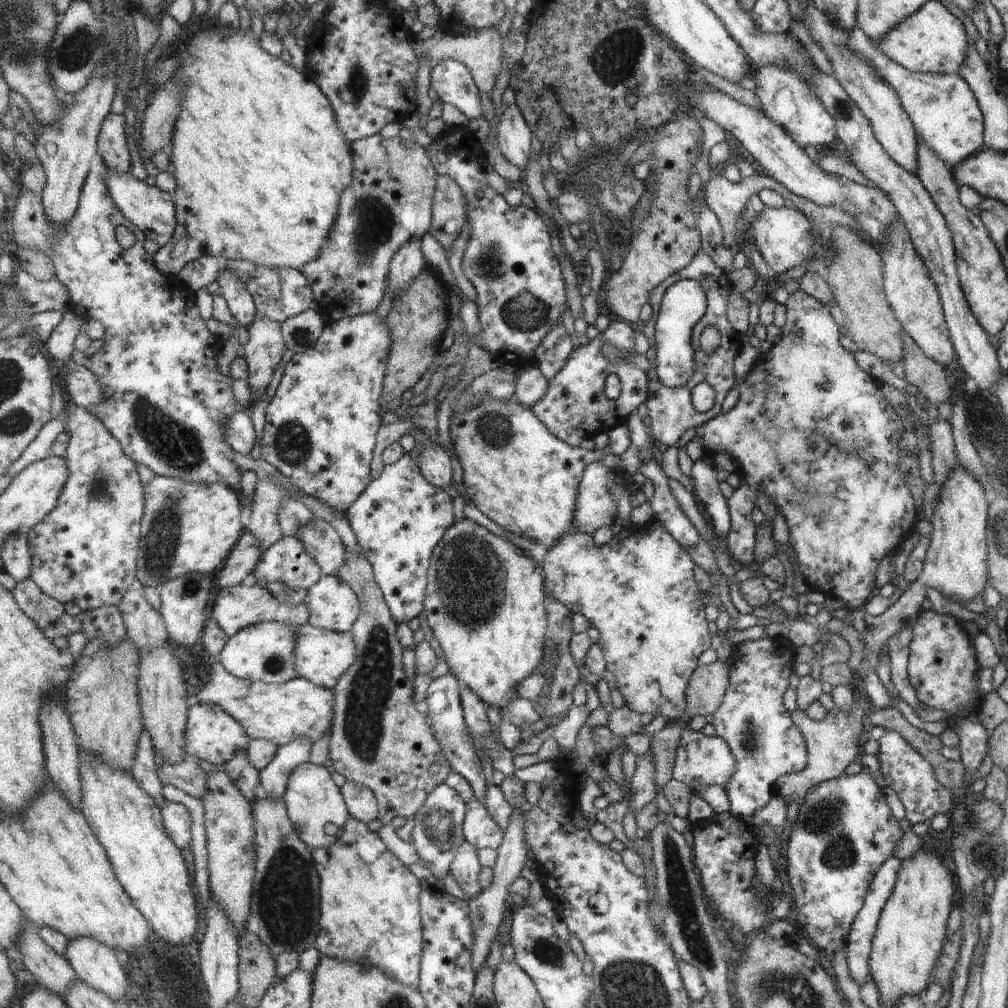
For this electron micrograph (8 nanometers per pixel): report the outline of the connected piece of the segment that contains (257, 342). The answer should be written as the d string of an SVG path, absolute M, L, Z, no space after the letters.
M257 316L246 331L248 340L244 345L244 358L250 371L248 385L251 391L251 402L246 412L250 415L251 405L265 396L286 349L279 322Z

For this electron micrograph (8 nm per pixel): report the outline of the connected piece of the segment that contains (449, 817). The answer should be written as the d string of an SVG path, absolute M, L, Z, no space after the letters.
M444 783L428 797L428 803L417 814L417 824L413 828L413 838L416 840L412 847L421 859L430 863L428 868L437 879L450 873L451 864L457 854L456 848L465 841L466 804L451 786Z

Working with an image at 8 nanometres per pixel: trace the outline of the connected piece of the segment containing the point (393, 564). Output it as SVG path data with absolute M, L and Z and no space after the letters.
M407 453L396 464L385 465L379 479L373 479L365 493L347 510L345 518L363 548L363 556L372 565L377 583L384 593L392 616L399 623L408 623L425 611L424 601L428 588L428 569L436 547L445 534L456 524L453 502L447 490L432 486L415 464L413 453Z

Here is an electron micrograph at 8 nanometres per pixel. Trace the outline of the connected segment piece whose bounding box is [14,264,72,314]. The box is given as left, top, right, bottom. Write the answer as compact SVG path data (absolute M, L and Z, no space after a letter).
M20 264L15 271L15 286L21 288L25 302L37 313L46 311L69 311L72 299L68 289L56 278L51 281L37 281Z

